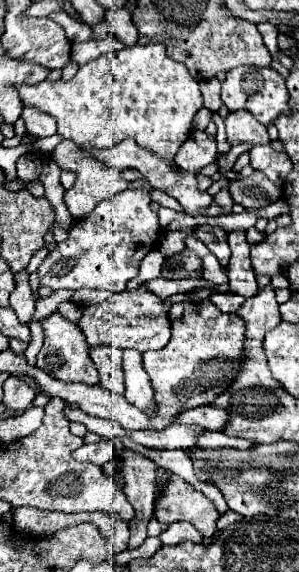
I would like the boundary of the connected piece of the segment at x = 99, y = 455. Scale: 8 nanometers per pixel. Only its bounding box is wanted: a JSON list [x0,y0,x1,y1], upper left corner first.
[73,439,115,465]

